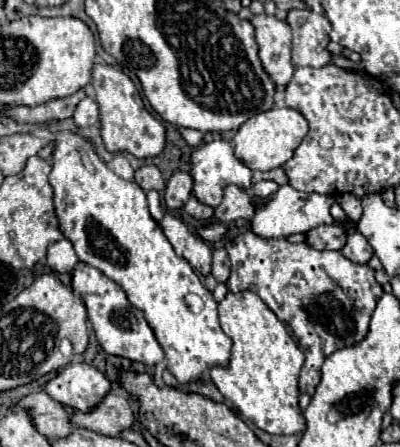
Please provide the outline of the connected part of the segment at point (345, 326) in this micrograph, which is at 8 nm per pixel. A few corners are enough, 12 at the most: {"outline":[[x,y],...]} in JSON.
{"outline":[[242,231],[228,291],[252,289],[306,355],[360,343],[382,287],[340,251]]}

